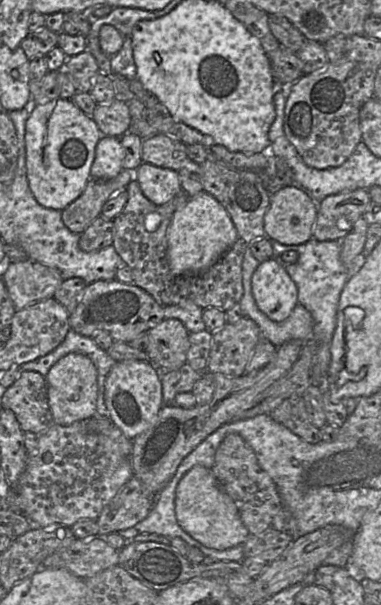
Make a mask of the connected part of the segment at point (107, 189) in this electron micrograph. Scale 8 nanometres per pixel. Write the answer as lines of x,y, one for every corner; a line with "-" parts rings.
128,170
110,180
90,178
84,191
66,208
61,210
65,226
76,234
83,233
99,216
105,202
118,191
125,189
130,182

